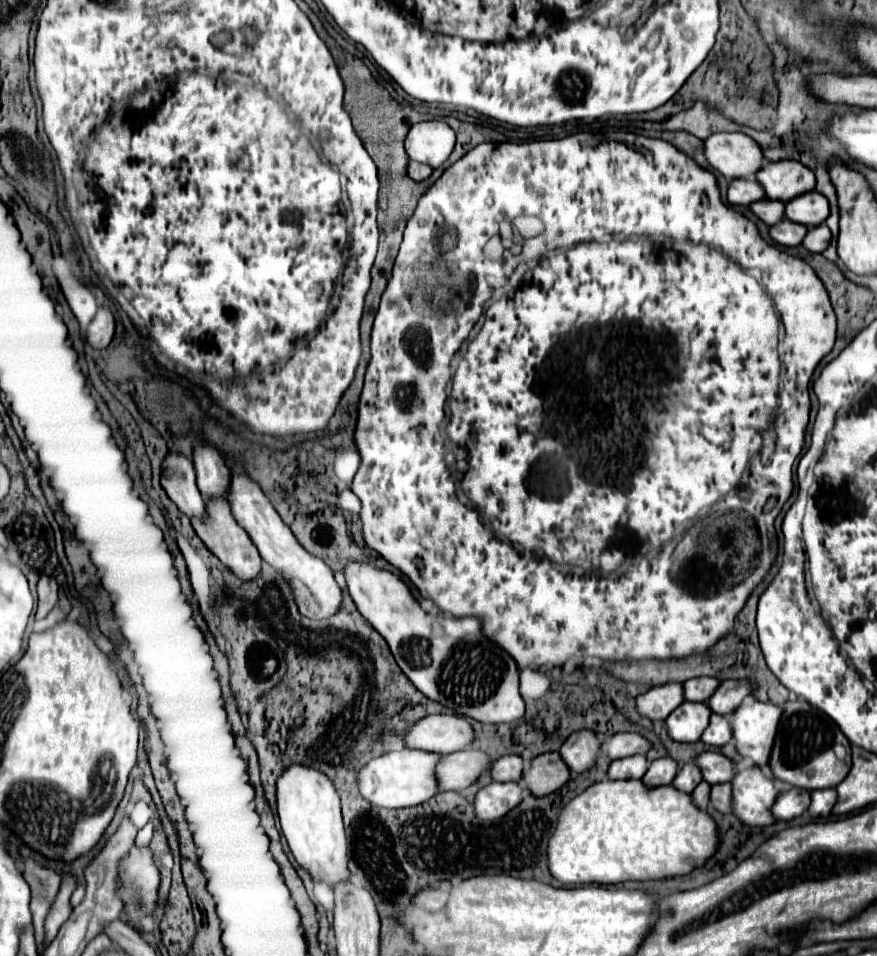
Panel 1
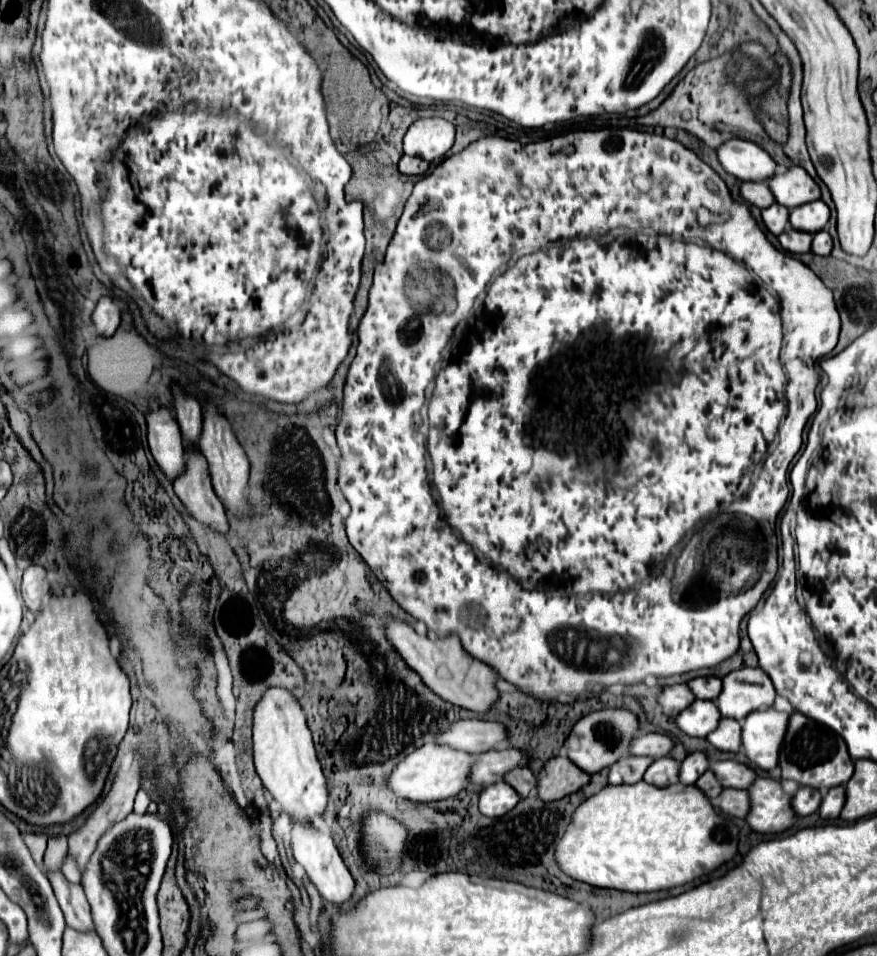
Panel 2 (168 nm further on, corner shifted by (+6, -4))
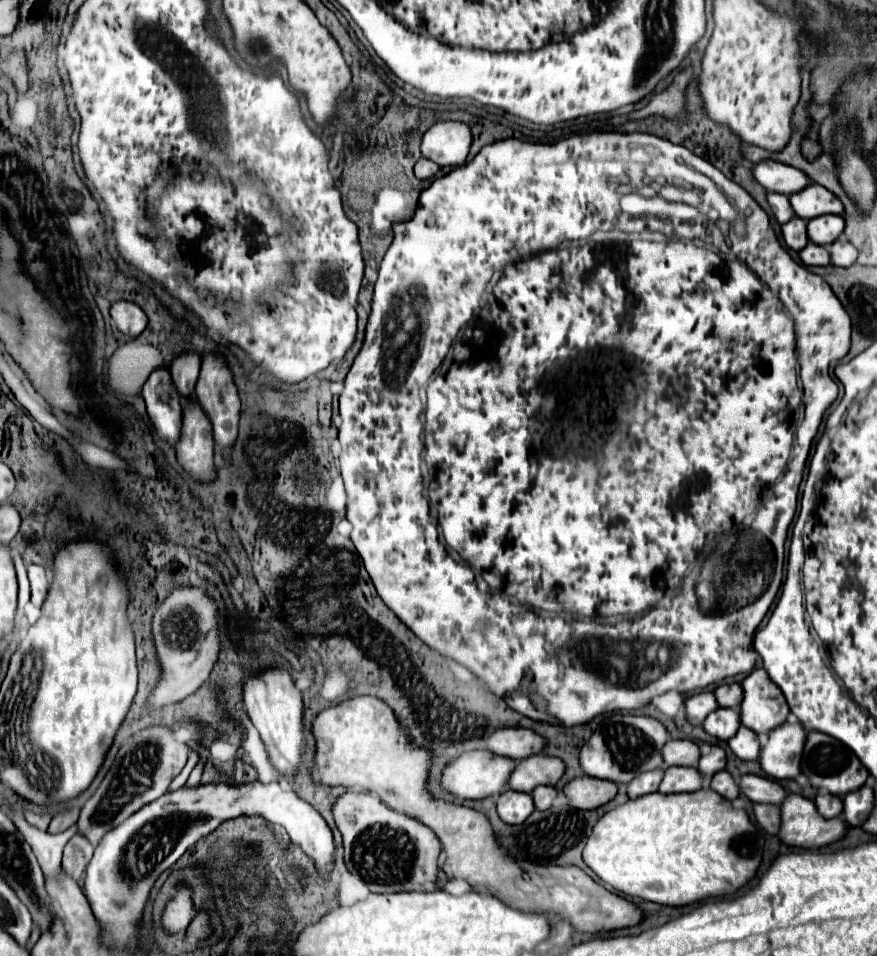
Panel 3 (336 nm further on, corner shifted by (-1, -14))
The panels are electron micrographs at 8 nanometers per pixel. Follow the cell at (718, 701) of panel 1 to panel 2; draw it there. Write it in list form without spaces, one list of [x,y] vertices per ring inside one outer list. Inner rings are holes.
[[[741,668],[723,678],[723,692],[715,700],[725,718],[743,720],[759,708],[771,708],[775,688],[761,668]]]

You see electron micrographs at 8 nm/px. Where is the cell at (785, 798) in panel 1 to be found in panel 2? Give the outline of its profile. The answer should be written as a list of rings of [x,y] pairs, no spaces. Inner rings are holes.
[[[801,786],[797,790],[797,794],[793,796],[793,808],[795,808],[797,816],[807,816],[807,814],[813,814],[821,806],[821,800],[823,800],[823,796],[819,790]]]

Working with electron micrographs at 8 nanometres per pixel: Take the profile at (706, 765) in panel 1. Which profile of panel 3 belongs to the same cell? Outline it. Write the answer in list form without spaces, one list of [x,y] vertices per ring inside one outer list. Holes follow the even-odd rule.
[[[744,774],[740,776],[738,782],[740,790],[746,794],[746,798],[750,798],[752,802],[764,802],[764,804],[780,804],[786,798],[784,788],[772,780],[772,778],[764,778],[764,776],[754,776],[754,774]]]

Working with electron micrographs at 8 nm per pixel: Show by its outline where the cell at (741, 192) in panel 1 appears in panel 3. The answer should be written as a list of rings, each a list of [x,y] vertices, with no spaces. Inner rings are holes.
[[[768,192],[766,200],[768,200],[768,204],[770,204],[770,208],[772,208],[774,218],[778,220],[778,224],[784,224],[784,222],[788,222],[794,216],[792,206],[788,202],[788,196],[778,194],[778,192]]]

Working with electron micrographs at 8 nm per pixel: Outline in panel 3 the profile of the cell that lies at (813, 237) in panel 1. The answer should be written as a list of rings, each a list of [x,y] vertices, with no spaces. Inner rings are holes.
[[[840,236],[828,250],[830,250],[832,264],[842,266],[842,268],[852,266],[856,262],[856,256],[858,256],[858,250],[844,236]]]

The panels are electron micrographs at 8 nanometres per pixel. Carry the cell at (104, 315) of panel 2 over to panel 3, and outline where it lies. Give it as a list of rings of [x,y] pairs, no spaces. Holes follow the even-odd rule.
[[[126,300],[114,302],[110,306],[110,316],[114,320],[116,330],[128,338],[136,338],[146,328],[146,314],[134,302]]]

